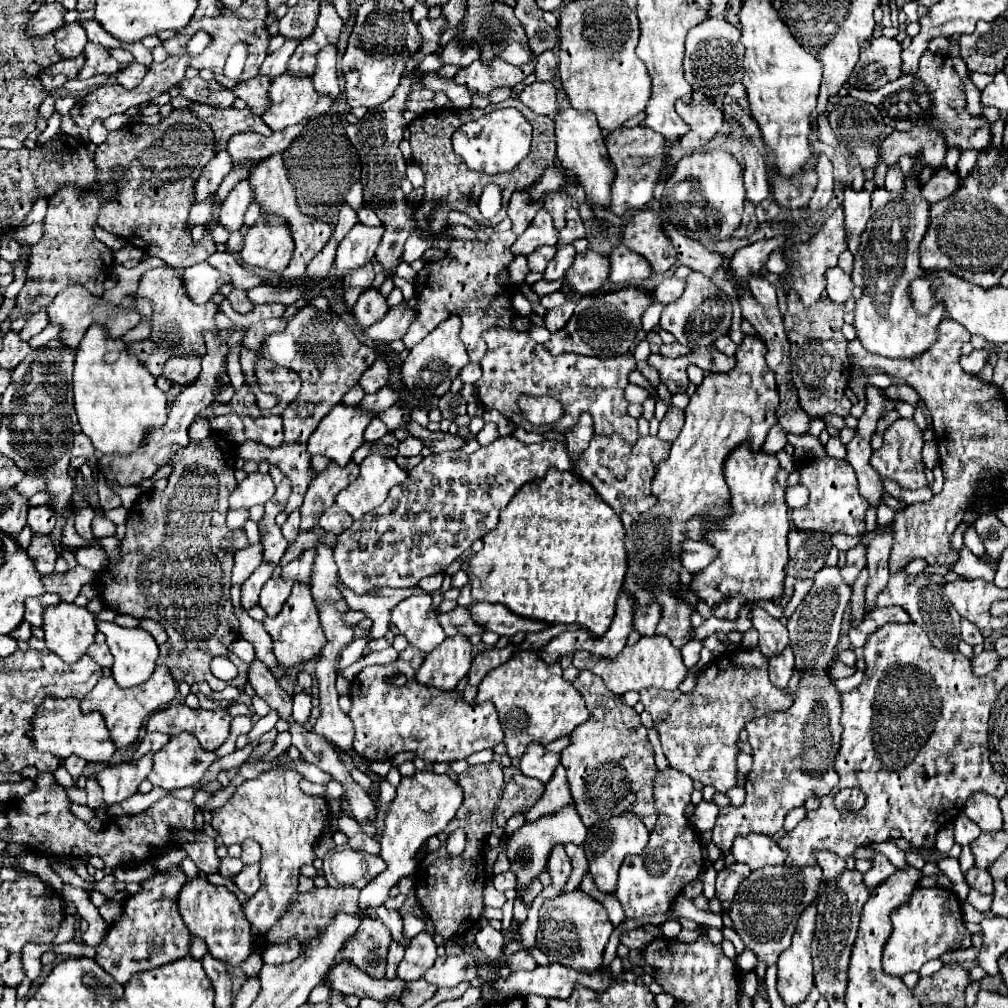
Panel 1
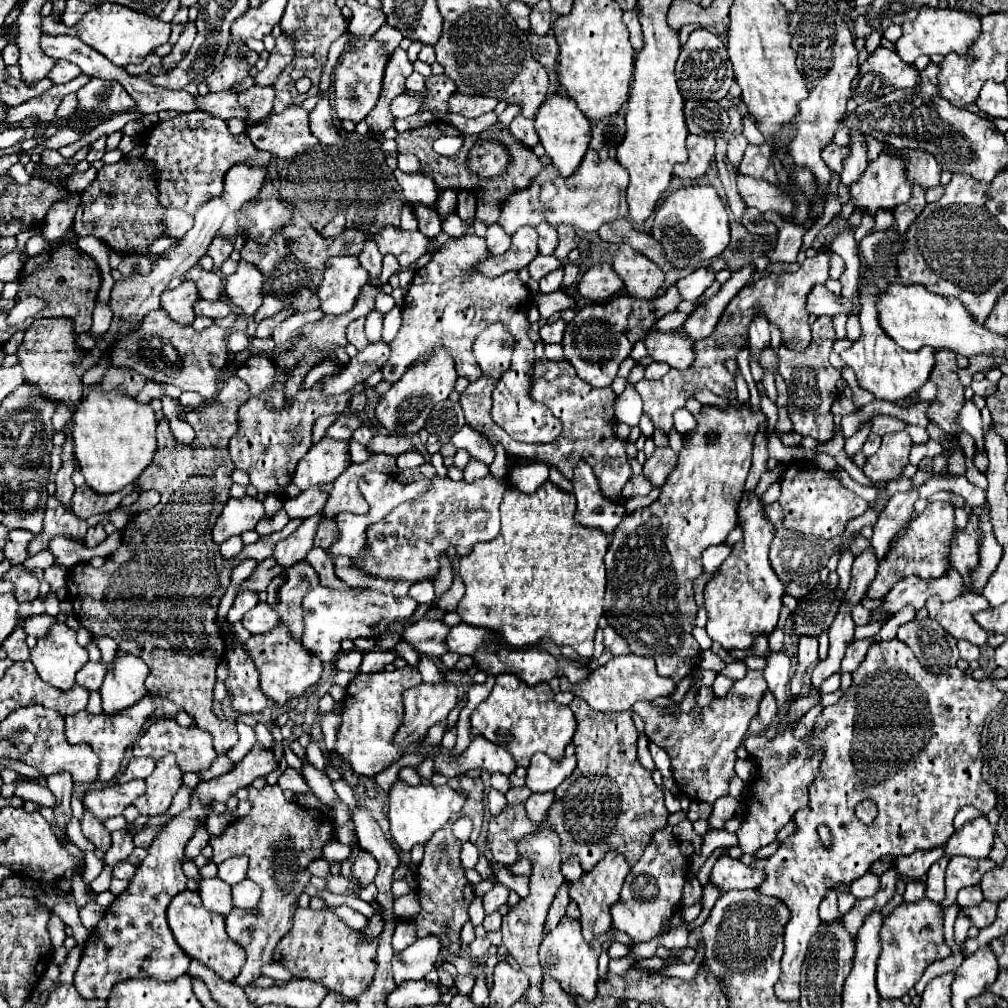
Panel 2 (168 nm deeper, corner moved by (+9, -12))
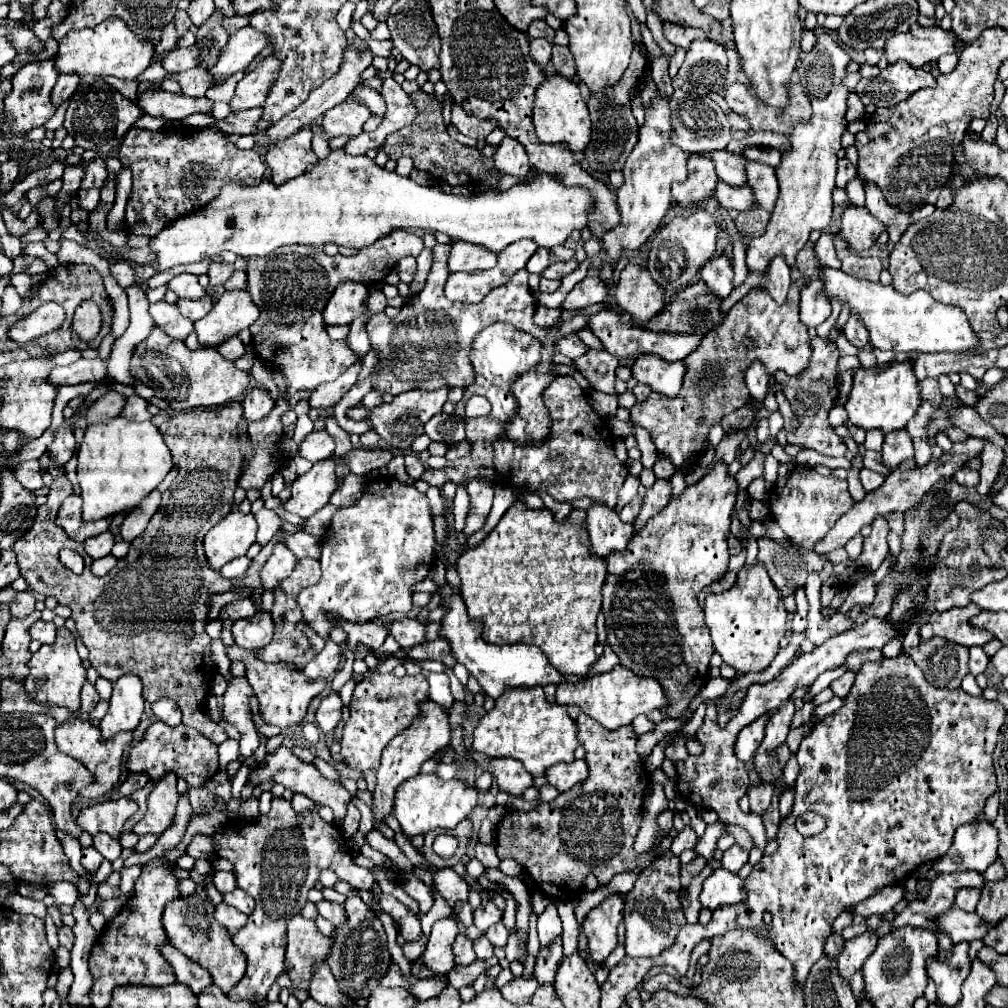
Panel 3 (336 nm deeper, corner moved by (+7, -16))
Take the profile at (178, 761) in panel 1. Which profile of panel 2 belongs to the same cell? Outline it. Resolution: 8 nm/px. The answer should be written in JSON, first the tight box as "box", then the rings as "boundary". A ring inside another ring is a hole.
{"box":[133,756,183,816],"boundary":[[[173,756],[161,758],[157,762],[153,774],[145,778],[145,784],[147,784],[145,794],[141,798],[137,798],[133,802],[133,806],[139,810],[141,816],[163,814],[179,790],[181,778],[183,778],[183,774],[179,772]]]}

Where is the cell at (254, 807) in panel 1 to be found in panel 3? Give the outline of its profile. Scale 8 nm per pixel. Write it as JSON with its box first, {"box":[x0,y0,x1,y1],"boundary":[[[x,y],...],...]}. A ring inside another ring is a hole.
{"box":[215,798,373,1000],"boundary":[[[273,798],[269,814],[259,816],[255,822],[247,822],[245,828],[239,828],[239,824],[227,824],[223,834],[219,836],[217,832],[215,838],[217,856],[227,858],[235,866],[237,886],[257,902],[247,924],[233,934],[235,946],[247,956],[247,972],[229,992],[229,998],[263,1000],[275,978],[285,970],[287,920],[301,912],[307,902],[307,892],[319,880],[319,872],[331,868],[341,880],[359,890],[369,890],[373,886],[373,874],[355,864],[339,826],[321,820],[317,812],[297,814],[285,798]]]}

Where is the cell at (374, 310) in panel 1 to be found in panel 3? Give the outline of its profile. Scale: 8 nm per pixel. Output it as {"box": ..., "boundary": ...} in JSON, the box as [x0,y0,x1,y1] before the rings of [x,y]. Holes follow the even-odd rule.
{"box":[247,232,421,398],"boundary":[[[391,232],[391,236],[383,236],[353,256],[327,256],[321,248],[287,246],[277,248],[271,256],[251,256],[251,260],[247,260],[247,290],[261,310],[259,318],[249,326],[253,332],[253,348],[263,360],[283,370],[283,378],[289,386],[287,398],[301,388],[313,390],[323,382],[335,380],[359,360],[345,342],[329,340],[319,314],[321,296],[331,294],[341,280],[357,280],[367,286],[375,284],[383,280],[403,256],[417,258],[421,250],[421,236],[411,232]]]}

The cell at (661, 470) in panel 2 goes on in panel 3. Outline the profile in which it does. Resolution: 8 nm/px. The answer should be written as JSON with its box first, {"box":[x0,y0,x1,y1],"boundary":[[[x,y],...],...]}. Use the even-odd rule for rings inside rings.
{"box":[635,480,671,532],"boundary":[[[657,480],[651,488],[647,488],[643,498],[643,508],[635,520],[635,532],[643,528],[643,524],[649,520],[649,516],[655,516],[671,498],[671,482],[669,480]]]}

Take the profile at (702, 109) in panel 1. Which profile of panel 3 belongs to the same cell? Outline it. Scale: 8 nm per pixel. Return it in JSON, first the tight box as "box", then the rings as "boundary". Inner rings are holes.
{"box":[671,154,719,208],"boundary":[[[691,154],[687,168],[689,168],[687,180],[675,182],[671,194],[675,204],[683,208],[695,208],[701,206],[701,202],[713,194],[719,178],[715,172],[715,162],[703,154]]]}

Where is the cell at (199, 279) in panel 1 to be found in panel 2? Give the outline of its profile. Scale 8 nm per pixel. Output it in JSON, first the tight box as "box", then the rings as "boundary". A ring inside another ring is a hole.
{"box":[161,282,199,326],"boundary":[[[181,282],[175,290],[165,290],[161,296],[161,308],[179,324],[191,326],[193,324],[193,304],[199,300],[197,292],[193,292],[193,284]]]}

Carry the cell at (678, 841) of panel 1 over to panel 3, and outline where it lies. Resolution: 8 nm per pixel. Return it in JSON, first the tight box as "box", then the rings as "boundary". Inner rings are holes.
{"box":[625,850,687,958],"boundary":[[[667,850],[663,856],[659,856],[651,866],[647,866],[631,892],[625,894],[625,928],[627,928],[627,940],[625,940],[625,952],[627,956],[641,956],[641,958],[655,958],[665,948],[669,948],[675,942],[677,932],[687,922],[683,916],[681,906],[681,884],[679,884],[679,858]]]}

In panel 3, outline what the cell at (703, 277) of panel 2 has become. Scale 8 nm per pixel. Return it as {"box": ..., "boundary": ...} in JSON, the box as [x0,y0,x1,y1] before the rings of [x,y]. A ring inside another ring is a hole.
{"box":[699,256,733,298],"boundary":[[[725,256],[709,260],[703,266],[703,272],[699,276],[707,284],[707,288],[711,288],[711,292],[715,292],[715,296],[725,298],[733,290],[733,284],[731,284],[733,282],[733,264]]]}

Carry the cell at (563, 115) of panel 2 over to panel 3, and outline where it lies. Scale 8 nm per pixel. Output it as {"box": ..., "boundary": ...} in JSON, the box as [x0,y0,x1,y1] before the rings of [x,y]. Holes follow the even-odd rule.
{"box":[533,74,591,154],"boundary":[[[555,74],[547,76],[547,80],[535,92],[535,106],[533,106],[533,124],[537,130],[537,138],[547,144],[565,142],[571,152],[579,154],[587,148],[587,140],[591,140],[591,120],[587,116],[587,104],[581,96],[581,90],[575,82]]]}

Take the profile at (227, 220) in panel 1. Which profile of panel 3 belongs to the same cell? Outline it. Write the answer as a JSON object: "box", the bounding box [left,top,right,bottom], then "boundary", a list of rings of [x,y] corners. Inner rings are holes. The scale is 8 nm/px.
{"box":[209,262,233,286],"boundary":[[[215,262],[209,266],[209,278],[211,278],[211,286],[223,286],[225,280],[233,274],[233,264],[227,262]]]}

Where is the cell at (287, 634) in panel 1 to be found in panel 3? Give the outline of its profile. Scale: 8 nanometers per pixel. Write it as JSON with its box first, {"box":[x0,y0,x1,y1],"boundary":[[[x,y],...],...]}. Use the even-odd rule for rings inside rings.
{"box":[227,644,327,730],"boundary":[[[237,644],[227,646],[227,656],[231,662],[245,664],[245,670],[247,670],[245,676],[257,694],[259,708],[265,716],[265,722],[279,726],[281,730],[285,730],[293,724],[299,724],[307,712],[311,698],[317,696],[319,692],[323,692],[323,688],[327,684],[325,680],[307,680],[301,670],[295,672],[295,668],[287,668],[287,664],[267,664],[263,660],[255,660],[255,650],[245,650],[245,648],[239,648]]]}

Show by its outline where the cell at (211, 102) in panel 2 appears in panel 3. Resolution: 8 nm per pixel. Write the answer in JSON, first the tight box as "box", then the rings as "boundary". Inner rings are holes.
{"box":[139,86,213,120],"boundary":[[[153,86],[139,96],[139,108],[151,116],[163,116],[167,120],[183,120],[189,114],[207,114],[213,110],[209,98],[189,98],[185,94],[169,94],[159,86]]]}

